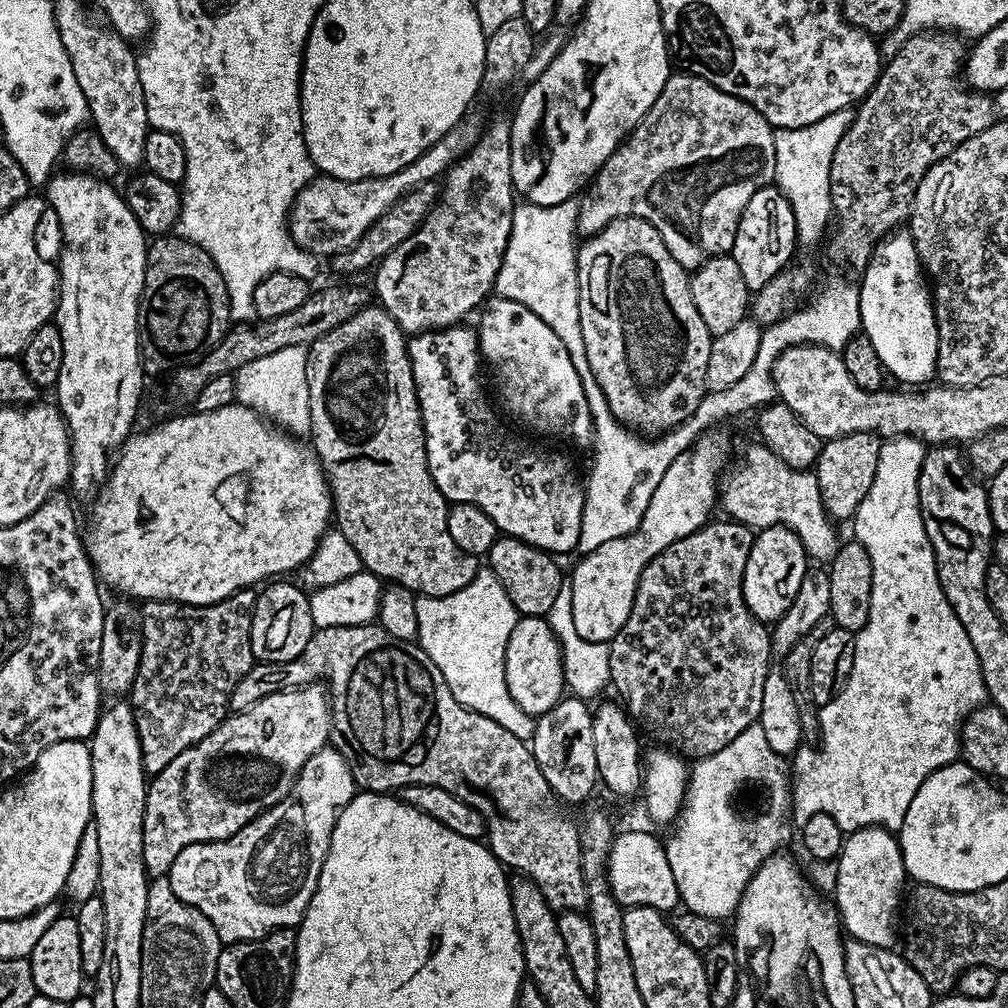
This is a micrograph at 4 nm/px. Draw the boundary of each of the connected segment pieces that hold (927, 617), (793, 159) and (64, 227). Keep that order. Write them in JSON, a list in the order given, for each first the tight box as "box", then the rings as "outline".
[{"box":[790,436,988,834],"outline":[[[894,436],[885,439],[880,445],[878,454],[878,470],[874,470],[874,482],[870,490],[866,490],[866,498],[858,506],[855,516],[850,521],[854,531],[854,539],[866,546],[866,554],[870,554],[870,562],[874,570],[874,586],[870,594],[870,618],[862,630],[855,633],[854,666],[850,666],[850,678],[846,678],[846,686],[842,686],[842,694],[834,698],[834,702],[823,705],[820,714],[820,743],[816,746],[801,746],[796,749],[790,760],[790,787],[792,790],[792,807],[801,821],[814,814],[830,814],[834,822],[845,834],[856,832],[860,828],[887,828],[889,832],[899,833],[902,822],[906,818],[906,810],[910,810],[910,802],[914,802],[914,794],[918,794],[918,786],[934,774],[942,766],[953,763],[961,755],[961,725],[977,708],[988,700],[988,691],[982,682],[982,670],[978,662],[978,654],[974,654],[974,646],[970,646],[970,638],[966,638],[966,630],[962,622],[954,614],[936,573],[936,559],[932,553],[930,542],[926,538],[926,530],[922,526],[922,514],[918,502],[918,478],[920,467],[924,461],[926,445],[915,436]]]},{"box":[774,108,852,245],"outline":[[[843,108],[810,126],[777,128],[774,131],[775,187],[790,202],[796,219],[796,239],[801,245],[816,244],[825,239],[833,219],[830,194],[830,162],[842,134],[852,125],[852,108]]]},{"box":[46,171,148,493],"outline":[[[57,171],[46,184],[46,189],[48,188],[46,204],[51,215],[52,212],[56,215],[56,220],[60,223],[60,236],[64,239],[64,249],[60,252],[60,260],[58,259],[58,295],[54,313],[56,329],[62,334],[62,370],[58,370],[58,378],[54,385],[54,393],[56,392],[54,400],[60,409],[60,413],[64,416],[64,421],[68,423],[68,439],[72,442],[70,488],[73,488],[76,492],[93,491],[92,493],[95,493],[107,481],[114,457],[118,450],[123,448],[125,440],[133,431],[132,423],[136,420],[136,411],[140,408],[140,395],[144,392],[146,373],[140,359],[140,295],[144,289],[144,272],[148,268],[146,266],[148,244],[146,243],[146,233],[140,229],[140,224],[134,218],[132,211],[128,209],[128,203],[124,201],[123,195],[119,191],[115,192],[108,185],[111,183],[107,179],[89,176],[86,172],[63,171]]]}]

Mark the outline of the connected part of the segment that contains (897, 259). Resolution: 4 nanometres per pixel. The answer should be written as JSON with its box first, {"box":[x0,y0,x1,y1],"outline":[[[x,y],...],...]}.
{"box":[858,230,936,386],"outline":[[[896,230],[883,237],[861,276],[864,277],[858,280],[860,327],[863,335],[874,342],[874,350],[878,350],[878,358],[882,358],[885,373],[891,379],[893,376],[901,380],[904,386],[927,385],[931,381],[928,379],[936,376],[936,305],[911,235]]]}

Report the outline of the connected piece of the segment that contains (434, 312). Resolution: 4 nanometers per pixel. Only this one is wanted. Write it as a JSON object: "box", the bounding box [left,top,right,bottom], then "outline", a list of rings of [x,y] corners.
{"box":[375,118,517,333],"outline":[[[508,118],[492,120],[476,137],[472,147],[448,167],[442,177],[442,191],[437,202],[428,217],[416,227],[416,232],[394,246],[394,250],[375,265],[377,294],[389,300],[384,301],[389,305],[400,304],[412,296],[413,333],[438,332],[467,321],[464,319],[493,295],[510,238],[512,209],[517,203],[512,187],[512,121]]]}

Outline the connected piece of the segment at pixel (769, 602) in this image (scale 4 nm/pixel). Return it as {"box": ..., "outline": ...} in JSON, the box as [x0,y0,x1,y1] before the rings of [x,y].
{"box":[744,525,810,622],"outline":[[[782,525],[762,528],[755,533],[752,549],[746,558],[744,571],[744,604],[762,621],[775,622],[790,610],[798,586],[810,566],[810,557],[804,551],[802,542],[788,528]]]}

